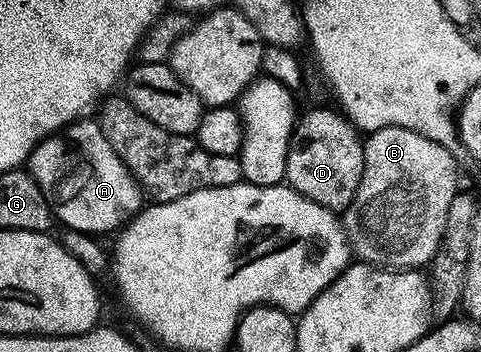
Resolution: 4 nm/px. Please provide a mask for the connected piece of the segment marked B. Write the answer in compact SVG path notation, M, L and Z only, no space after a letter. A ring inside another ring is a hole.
M384 125L380 130L372 130L366 135L363 144L365 164L363 165L361 184L357 184L357 196L353 196L353 200L341 214L343 231L347 234L347 242L351 245L351 253L360 263L382 267L385 270L418 270L431 263L437 248L441 244L441 232L445 232L445 216L449 212L449 204L453 204L453 196L460 189L459 166L455 163L455 158L451 153L452 151L448 147L442 146L440 142L434 142L426 133L419 130L410 130L407 126Z

